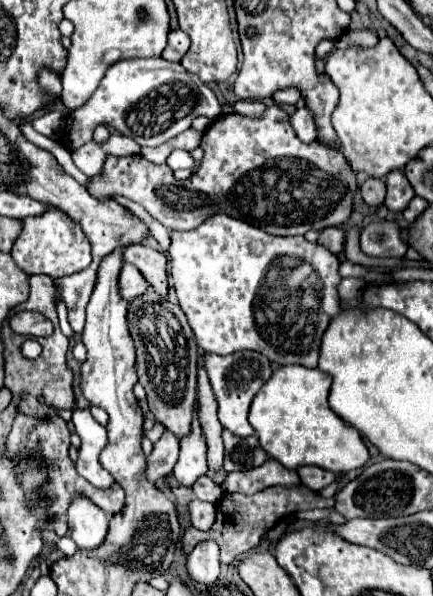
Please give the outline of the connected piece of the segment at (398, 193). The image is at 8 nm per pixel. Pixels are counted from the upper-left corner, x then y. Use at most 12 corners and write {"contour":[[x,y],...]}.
{"contour":[[401,170],[387,174],[385,206],[403,212],[415,196]]}

